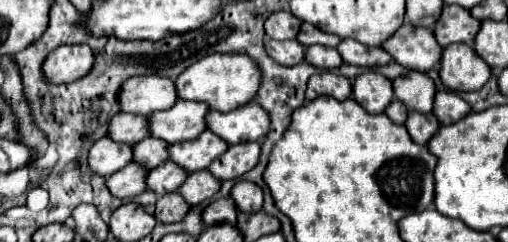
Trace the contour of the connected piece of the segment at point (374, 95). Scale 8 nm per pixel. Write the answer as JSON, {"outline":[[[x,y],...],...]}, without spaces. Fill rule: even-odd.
{"outline":[[[379,72],[359,74],[353,82],[355,100],[371,114],[385,112],[393,100],[393,84]]]}

